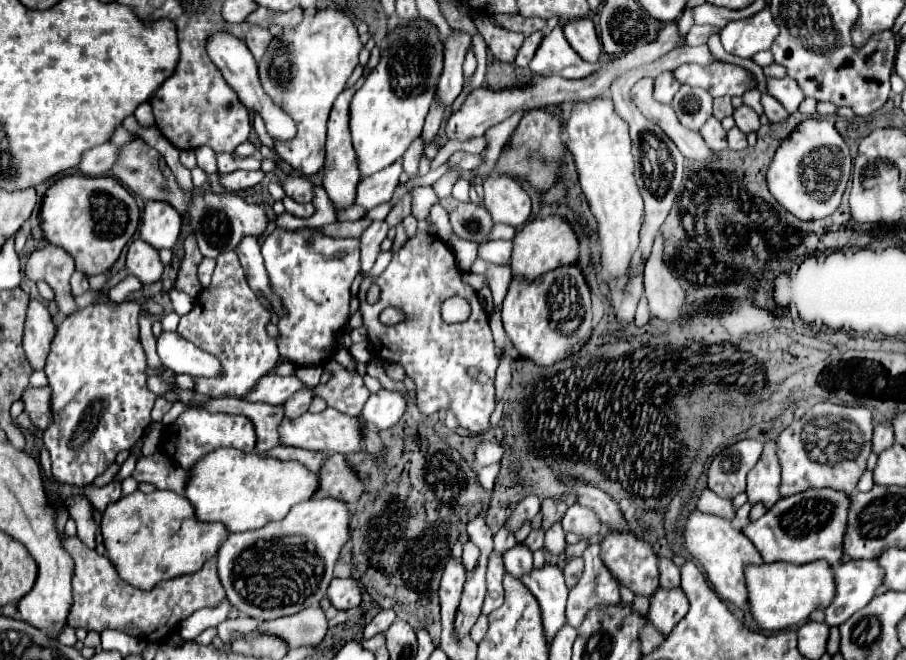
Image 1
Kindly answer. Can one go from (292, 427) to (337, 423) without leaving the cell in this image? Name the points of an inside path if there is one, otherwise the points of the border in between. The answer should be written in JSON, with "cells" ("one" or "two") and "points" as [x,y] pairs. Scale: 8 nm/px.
{"cells":"one","points":[[316,421]]}

